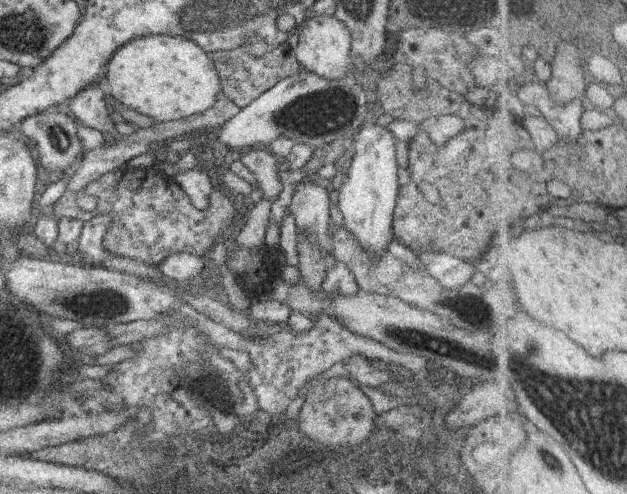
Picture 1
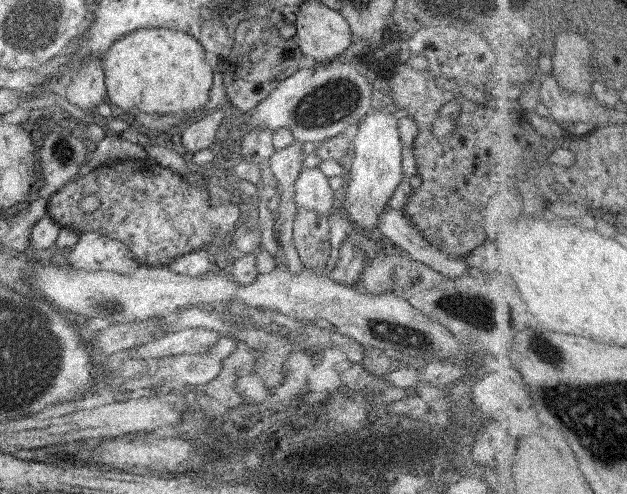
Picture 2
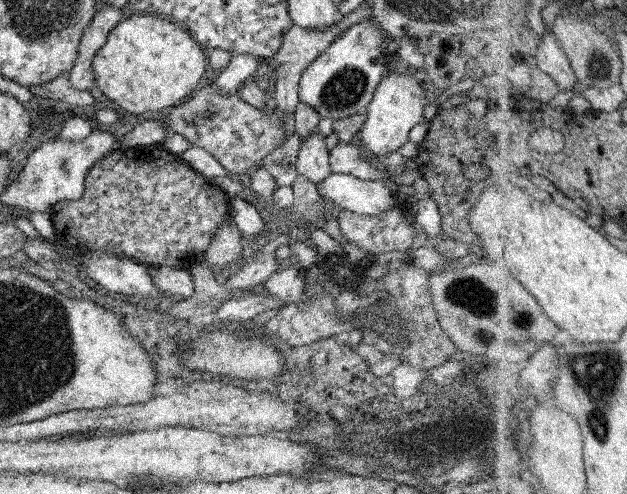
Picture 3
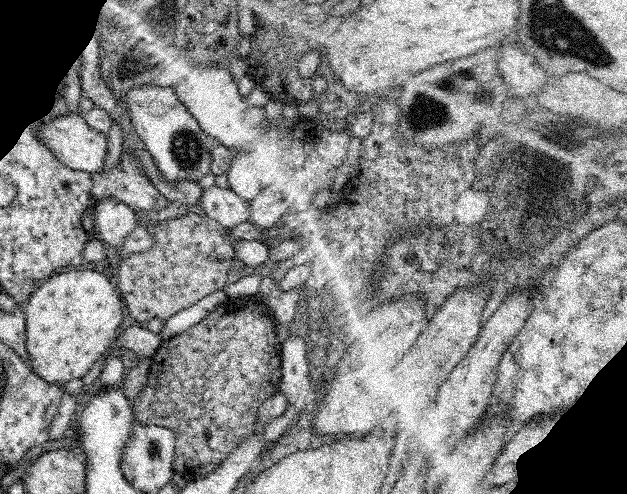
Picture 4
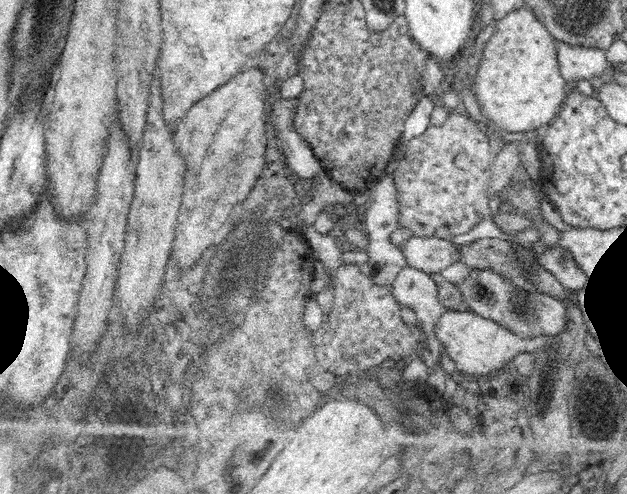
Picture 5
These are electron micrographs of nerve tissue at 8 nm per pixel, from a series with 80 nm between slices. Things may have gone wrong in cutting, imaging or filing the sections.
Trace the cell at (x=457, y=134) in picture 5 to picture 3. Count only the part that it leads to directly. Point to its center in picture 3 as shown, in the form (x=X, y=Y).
(x=238, y=136)

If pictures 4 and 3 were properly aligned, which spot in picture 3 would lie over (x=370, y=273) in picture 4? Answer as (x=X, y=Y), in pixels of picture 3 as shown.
(x=312, y=316)

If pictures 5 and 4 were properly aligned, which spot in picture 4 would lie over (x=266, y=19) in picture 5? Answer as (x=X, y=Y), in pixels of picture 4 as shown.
(x=269, y=480)

